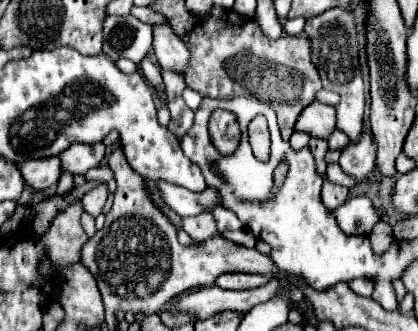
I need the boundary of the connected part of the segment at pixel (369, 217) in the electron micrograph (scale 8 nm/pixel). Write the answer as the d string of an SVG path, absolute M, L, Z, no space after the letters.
M358 195L348 199L344 205L340 205L338 209L334 209L336 221L340 225L340 229L348 235L370 235L374 225L380 219L380 215L376 213L372 201L366 195Z

